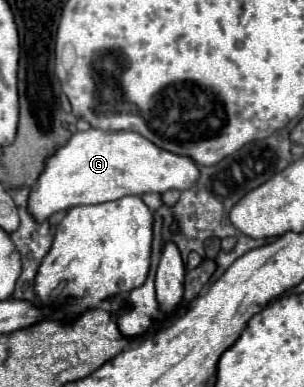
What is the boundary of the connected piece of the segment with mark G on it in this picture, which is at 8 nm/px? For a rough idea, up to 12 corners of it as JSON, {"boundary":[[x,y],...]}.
{"boundary":[[76,132],[28,200],[58,210],[188,190],[200,168],[138,132]]}

